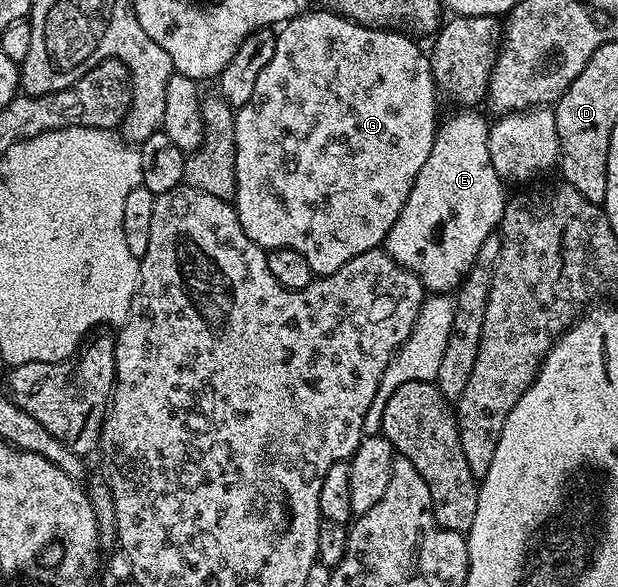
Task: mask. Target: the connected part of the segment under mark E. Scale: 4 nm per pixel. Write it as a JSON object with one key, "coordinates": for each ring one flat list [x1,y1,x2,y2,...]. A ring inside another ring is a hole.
{"coordinates":[[476,109,457,112,439,124,430,157,426,157,426,165,422,165,422,173,418,173,414,189,406,197,406,205,398,213,398,221,394,221,386,240,386,250,392,259,420,276,421,283,432,293,452,293,459,288,478,257,478,249,482,249,482,241,499,228,506,202,505,184,490,161,489,120,484,120]]}

